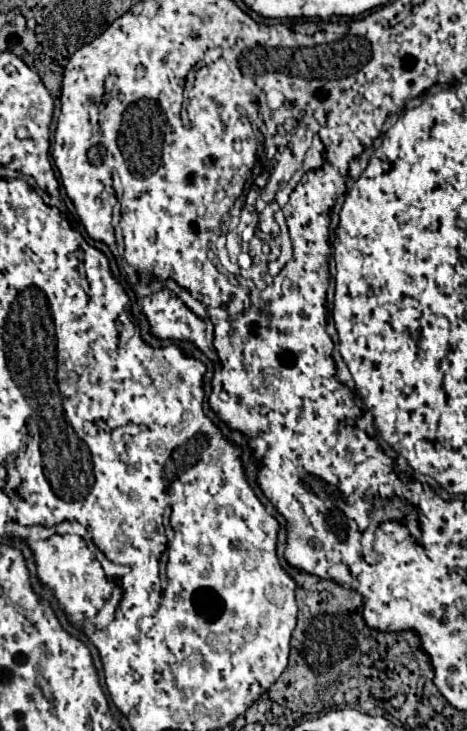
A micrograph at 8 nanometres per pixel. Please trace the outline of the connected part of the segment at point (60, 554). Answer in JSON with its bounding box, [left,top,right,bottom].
[28,534,114,620]

